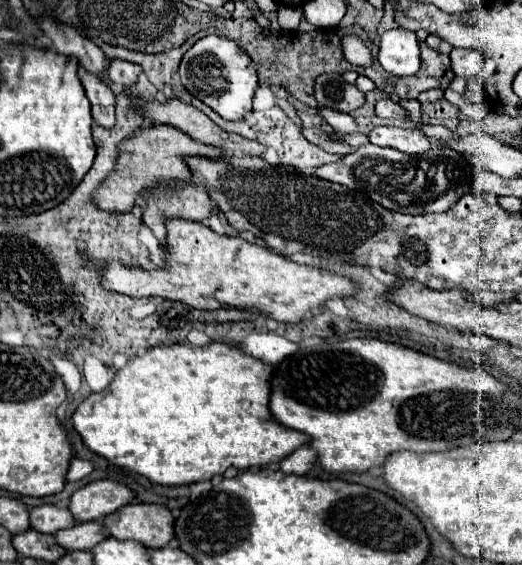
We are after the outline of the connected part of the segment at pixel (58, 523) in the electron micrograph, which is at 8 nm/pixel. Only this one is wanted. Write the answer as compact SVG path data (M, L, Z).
M40 505L30 511L30 529L36 529L40 533L56 533L60 529L72 527L74 517L66 507L54 507L54 505Z

